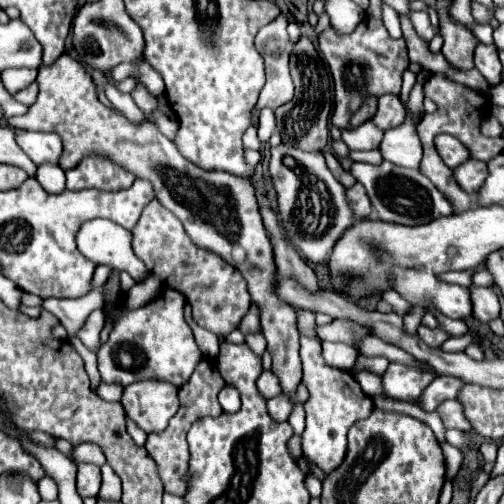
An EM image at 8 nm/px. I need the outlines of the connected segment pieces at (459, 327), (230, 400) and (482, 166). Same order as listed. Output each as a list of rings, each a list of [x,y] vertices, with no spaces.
[[[434,312],[436,314],[436,318],[440,320],[440,328],[442,330],[446,330],[448,334],[452,334],[452,336],[462,336],[462,334],[466,334],[468,332],[468,326],[466,326],[466,322],[464,320],[448,320],[446,316],[440,316],[438,312]]]
[[[224,386],[220,390],[220,394],[218,394],[218,400],[220,400],[222,410],[228,412],[228,414],[232,414],[232,412],[236,412],[240,408],[240,394],[232,386]]]
[[[466,160],[464,164],[460,164],[458,168],[454,168],[454,180],[456,184],[466,192],[466,194],[474,194],[478,184],[484,182],[484,176],[488,176],[486,172],[486,162],[478,162],[478,160]]]

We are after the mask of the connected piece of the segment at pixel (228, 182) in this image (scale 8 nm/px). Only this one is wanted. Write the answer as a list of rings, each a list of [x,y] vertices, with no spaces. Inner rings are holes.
[[[58,58],[52,66],[40,66],[36,82],[40,86],[36,102],[24,116],[8,118],[8,124],[18,130],[56,132],[64,144],[62,156],[58,160],[62,170],[70,170],[84,156],[100,152],[116,160],[116,164],[128,168],[136,178],[150,180],[156,198],[174,216],[178,216],[190,240],[196,246],[222,256],[246,278],[252,302],[260,310],[260,324],[268,340],[268,350],[272,352],[272,372],[280,378],[284,394],[296,392],[296,386],[302,380],[296,314],[292,306],[280,300],[274,292],[278,270],[274,264],[272,244],[260,220],[252,180],[228,172],[200,170],[196,164],[186,160],[178,152],[176,144],[162,136],[162,132],[152,122],[134,126],[120,112],[106,108],[98,100],[98,92],[90,74],[72,58]]]

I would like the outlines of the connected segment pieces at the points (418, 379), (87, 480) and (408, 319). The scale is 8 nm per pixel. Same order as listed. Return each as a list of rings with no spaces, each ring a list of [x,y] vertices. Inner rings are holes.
[[[390,362],[388,370],[382,374],[382,384],[386,396],[394,400],[406,400],[418,404],[420,394],[436,378],[432,370],[422,370],[416,366],[406,366],[400,362]]]
[[[76,464],[78,466],[78,494],[82,498],[86,496],[98,496],[100,490],[100,468],[92,464]]]
[[[414,308],[408,316],[404,316],[404,328],[408,328],[408,332],[416,332],[422,316],[424,316],[424,312],[420,312],[420,308]]]

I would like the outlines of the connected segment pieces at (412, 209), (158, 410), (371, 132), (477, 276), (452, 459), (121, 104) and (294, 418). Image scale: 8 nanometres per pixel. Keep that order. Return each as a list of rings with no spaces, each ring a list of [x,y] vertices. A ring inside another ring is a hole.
[[[352,162],[350,174],[366,188],[366,194],[374,208],[374,216],[378,216],[384,222],[418,226],[418,224],[428,224],[440,216],[452,214],[452,204],[440,192],[432,190],[432,182],[420,170],[400,168],[394,166],[392,162],[382,162],[382,164]],[[408,176],[418,176],[418,192],[408,192]]]
[[[158,380],[136,382],[124,388],[122,406],[146,434],[160,432],[178,412],[178,390]]]
[[[366,120],[354,130],[342,130],[342,142],[350,150],[374,150],[380,146],[382,136],[384,132],[378,126],[374,126],[372,120]]]
[[[485,267],[480,268],[480,270],[476,270],[474,276],[472,276],[472,285],[474,286],[490,287],[494,284],[495,282],[492,275],[488,272]]]
[[[440,442],[440,448],[444,452],[444,464],[446,464],[446,480],[452,480],[458,472],[458,468],[462,466],[462,452],[448,444],[448,442]]]
[[[110,84],[106,85],[105,94],[112,105],[131,122],[139,123],[144,120],[143,112],[137,107],[129,94],[120,92],[116,87],[110,86]]]
[[[298,404],[298,406],[294,408],[294,412],[292,412],[292,416],[288,418],[288,422],[290,422],[290,426],[294,428],[294,434],[296,434],[296,436],[300,436],[300,434],[304,432],[305,410],[302,408],[302,404]]]

